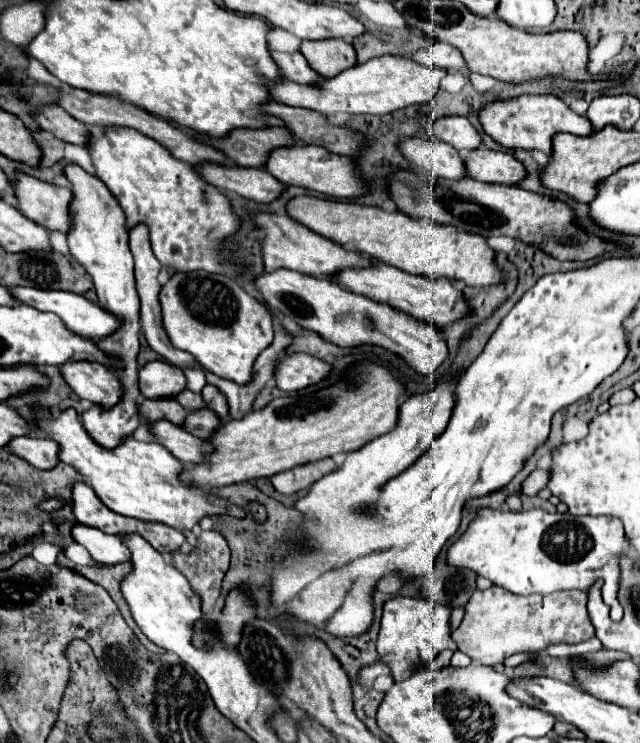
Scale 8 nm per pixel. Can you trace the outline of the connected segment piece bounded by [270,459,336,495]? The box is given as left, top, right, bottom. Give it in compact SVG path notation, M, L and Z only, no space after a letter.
M320 459L316 463L308 463L304 467L278 473L278 475L270 477L270 481L278 493L292 495L292 493L298 493L302 489L308 489L314 481L332 473L334 469L336 469L336 463L332 459Z

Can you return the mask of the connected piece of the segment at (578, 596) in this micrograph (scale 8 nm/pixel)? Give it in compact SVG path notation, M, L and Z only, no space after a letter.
M498 585L486 591L478 589L470 597L462 625L452 633L452 639L462 653L480 665L498 665L506 657L522 651L544 651L552 643L580 643L594 637L586 603L588 595L580 591L520 597Z

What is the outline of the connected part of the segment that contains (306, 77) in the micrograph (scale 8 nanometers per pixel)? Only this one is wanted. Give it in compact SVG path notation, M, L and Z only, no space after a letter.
M272 51L272 57L274 61L278 63L282 75L290 81L296 81L300 85L318 85L322 83L326 77L318 75L314 69L310 69L310 65L306 63L304 55L302 53L278 53L278 51Z

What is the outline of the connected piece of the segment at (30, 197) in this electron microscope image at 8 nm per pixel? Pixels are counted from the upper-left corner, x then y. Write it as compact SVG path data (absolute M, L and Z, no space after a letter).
M18 173L18 181L14 189L16 189L20 211L30 221L50 231L62 231L62 233L70 231L72 227L72 219L70 219L72 191L62 189L58 185L44 183L24 173Z

